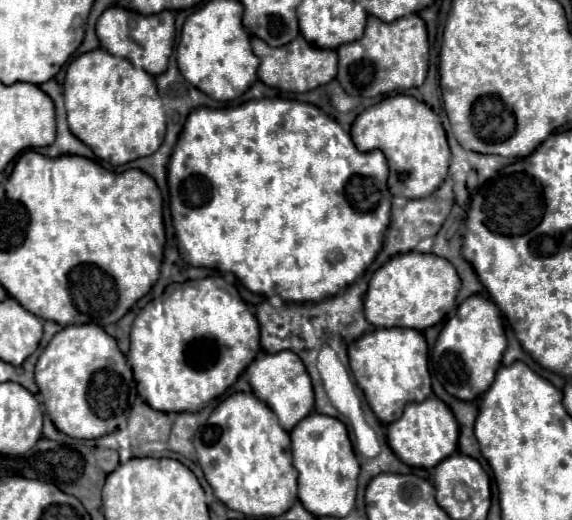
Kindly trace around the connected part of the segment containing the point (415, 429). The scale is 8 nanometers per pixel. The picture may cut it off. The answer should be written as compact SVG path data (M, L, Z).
M429 396L423 402L407 404L403 416L389 424L387 442L391 450L409 466L419 468L433 468L439 460L457 452L457 438L459 438L459 424L449 410L449 406L439 400L437 396Z

